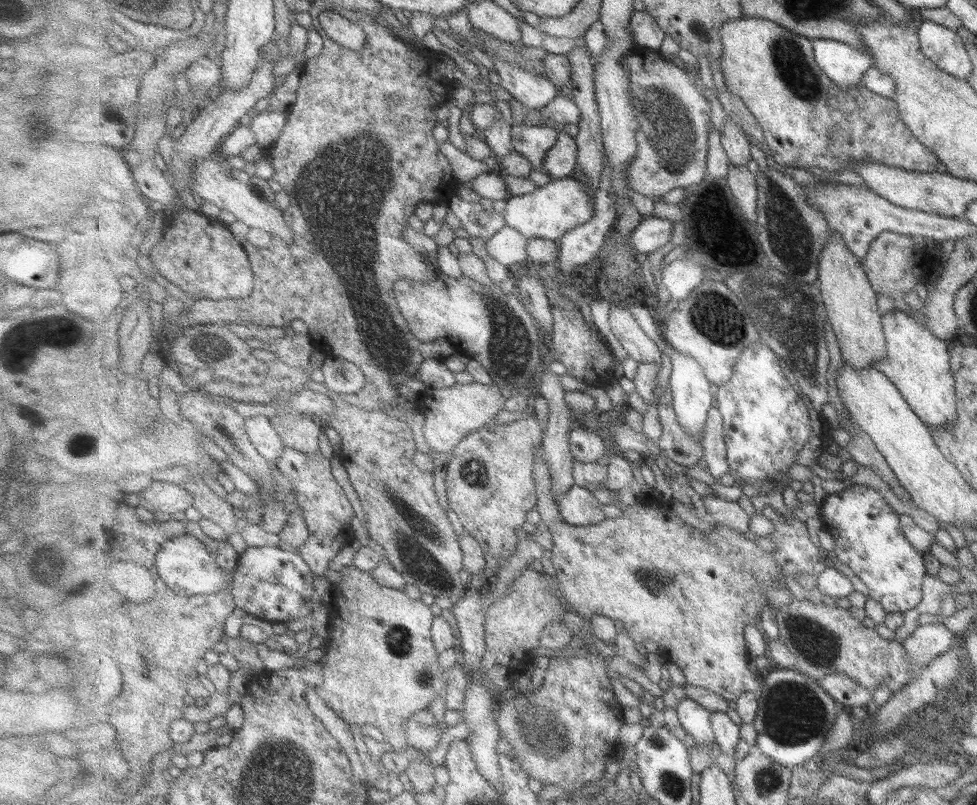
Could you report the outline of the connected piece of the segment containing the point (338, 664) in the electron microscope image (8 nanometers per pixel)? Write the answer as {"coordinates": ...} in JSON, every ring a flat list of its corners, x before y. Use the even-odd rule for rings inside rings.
{"coordinates":[[351,562,350,565,343,565,340,569,341,581,334,584,333,602,337,606,337,616,335,616,334,632,330,638,330,647,328,654,325,658,322,658,321,662,324,668,324,681,321,686,317,688,319,696,332,708,345,722,348,722,351,726,357,726,358,728,364,726,374,726,385,736,385,745,387,748,395,751,402,752,408,750,411,746,406,732,404,731,404,724,406,720,409,720,416,712,429,708,430,704,438,698,439,695,444,694,447,686,447,670,440,664,439,652,434,645,434,617,435,614,431,612,431,608,424,604,421,599,409,598,405,592,396,588,389,588,379,584,375,581,375,578,371,573,367,573,358,568]]}

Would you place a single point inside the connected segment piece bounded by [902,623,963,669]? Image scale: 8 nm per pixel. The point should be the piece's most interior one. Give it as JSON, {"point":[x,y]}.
{"point":[928,641]}

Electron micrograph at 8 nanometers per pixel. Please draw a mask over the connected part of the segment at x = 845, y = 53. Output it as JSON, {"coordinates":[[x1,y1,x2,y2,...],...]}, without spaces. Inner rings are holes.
{"coordinates":[[814,40,814,55,822,71,843,91,863,86,863,77,874,67,872,56,843,41]]}

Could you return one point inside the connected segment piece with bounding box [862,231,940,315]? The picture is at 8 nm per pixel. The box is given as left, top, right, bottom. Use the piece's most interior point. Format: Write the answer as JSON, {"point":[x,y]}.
{"point":[894,263]}

